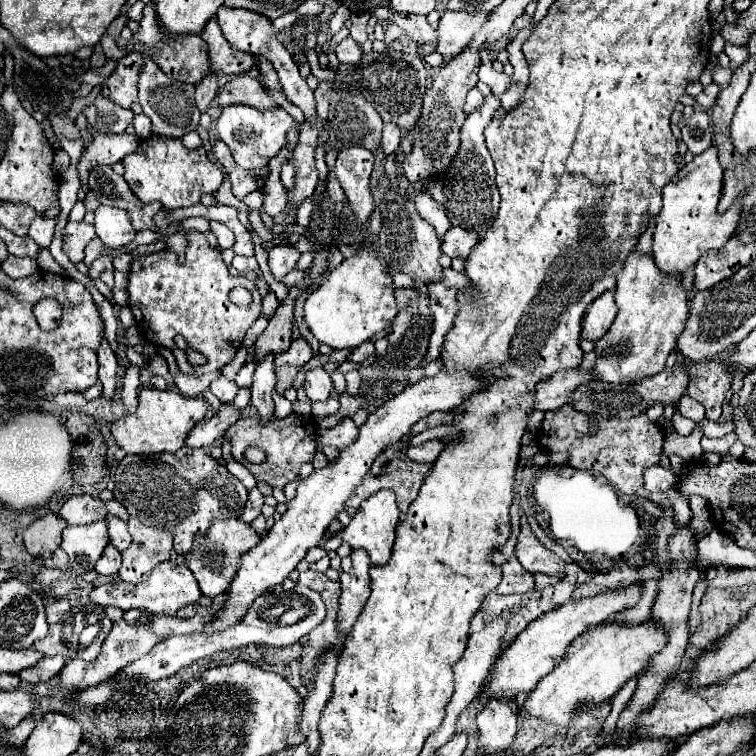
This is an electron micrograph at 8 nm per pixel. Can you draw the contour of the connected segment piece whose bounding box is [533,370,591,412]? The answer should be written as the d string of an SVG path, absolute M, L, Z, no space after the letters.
M561 370L541 380L535 386L533 410L547 412L553 408L561 408L565 400L569 400L569 392L577 388L577 384L585 384L585 380L591 380L591 376L589 372L581 372L581 370Z

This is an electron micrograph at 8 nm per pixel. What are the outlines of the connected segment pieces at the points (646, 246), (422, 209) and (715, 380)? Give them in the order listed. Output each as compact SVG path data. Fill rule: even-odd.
M651 220L651 224L649 224L649 228L645 230L645 234L641 236L641 240L639 240L639 244L637 244L637 248L639 248L639 252L641 254L651 254L651 236L653 236L653 228L655 228L655 224L653 224L655 220Z
M417 190L409 198L415 204L415 208L421 214L421 218L425 218L437 230L439 238L443 238L445 232L451 228L451 222L445 216L445 208L441 208L441 204L435 202L425 190Z
M719 362L689 364L689 368L695 376L689 382L687 394L705 406L707 420L717 420L721 416L721 406L733 380L729 368Z

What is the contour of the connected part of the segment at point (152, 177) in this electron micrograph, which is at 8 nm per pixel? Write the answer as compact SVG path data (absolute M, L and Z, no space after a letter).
M151 136L147 140L147 150L125 156L123 166L125 166L123 178L127 180L129 188L139 200L143 204L161 202L167 210L199 204L201 196L215 194L223 182L221 168L207 158L203 146L197 150L189 150L177 138L169 140L161 136Z

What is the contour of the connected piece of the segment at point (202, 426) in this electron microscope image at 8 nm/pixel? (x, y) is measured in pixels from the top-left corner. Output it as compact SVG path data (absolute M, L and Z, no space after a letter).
M223 404L217 416L201 420L199 424L195 424L193 432L189 432L189 436L185 440L185 446L205 448L205 446L213 444L217 438L221 438L227 432L227 428L237 420L239 414L241 412L235 410L231 404Z

